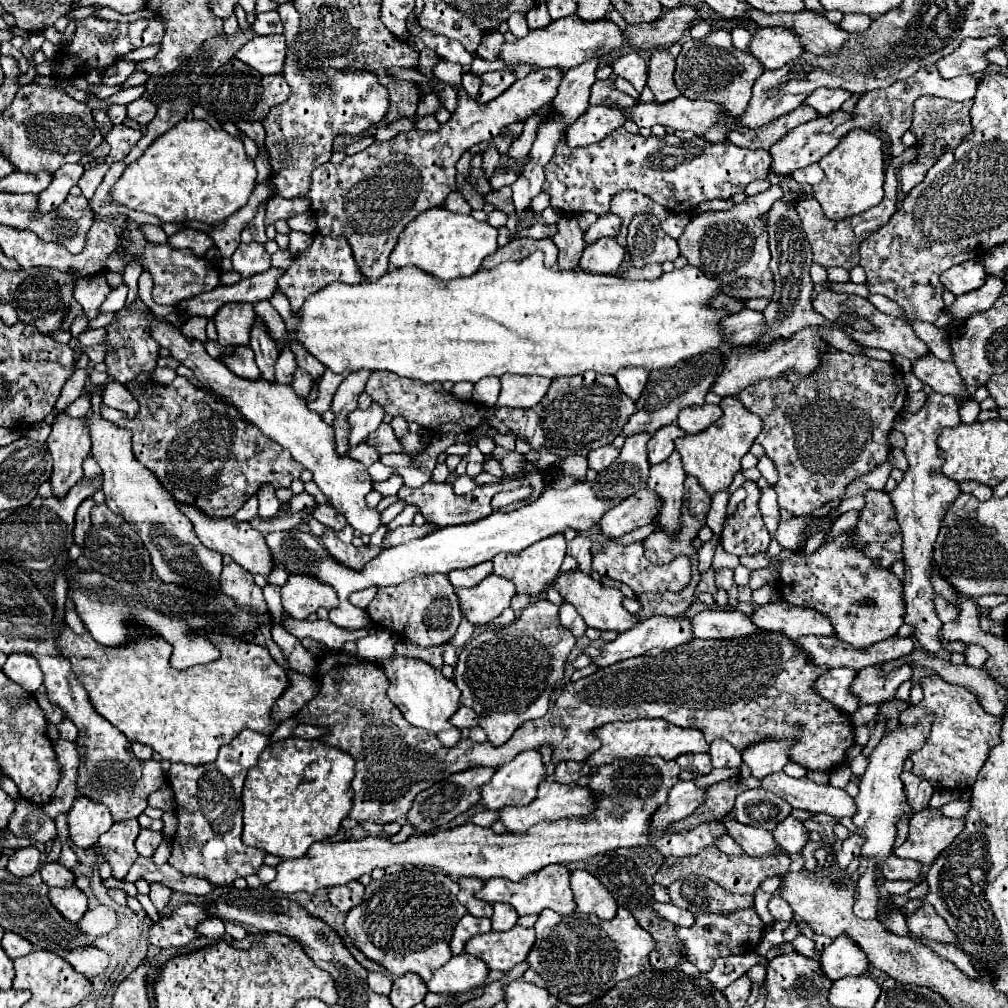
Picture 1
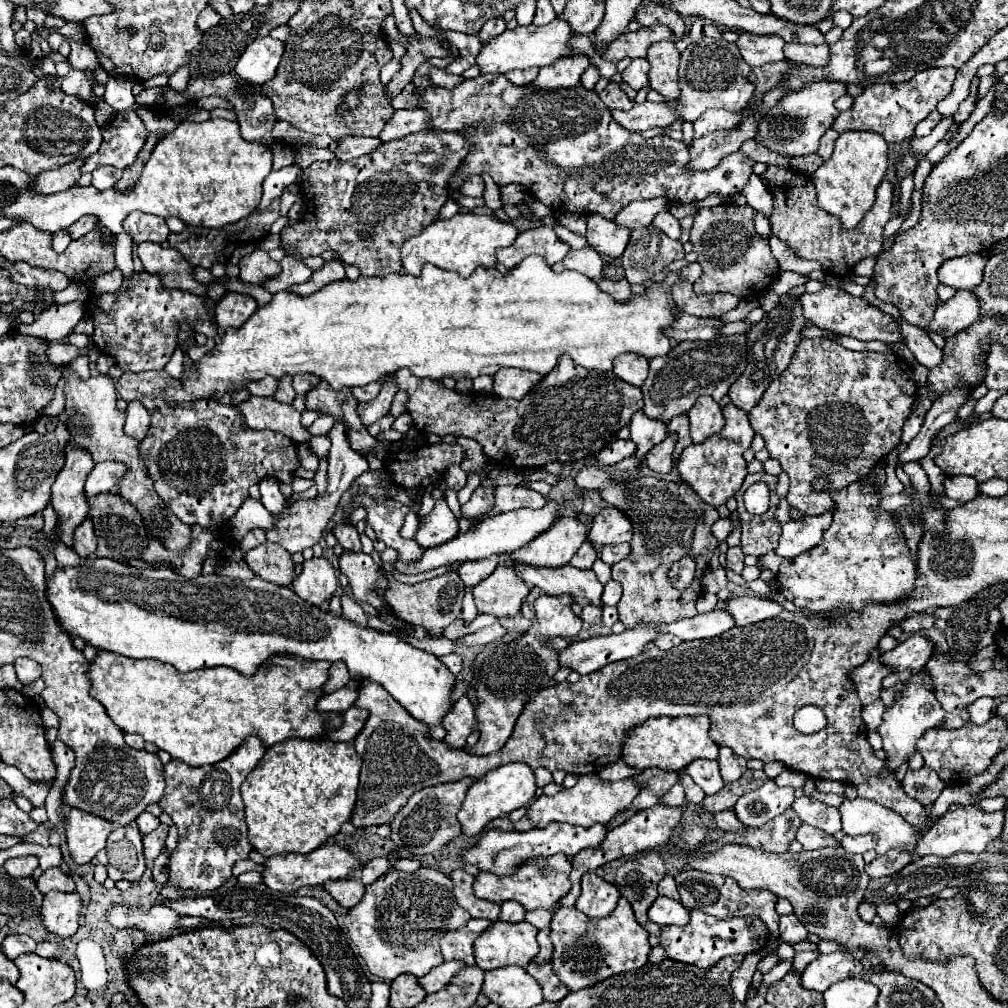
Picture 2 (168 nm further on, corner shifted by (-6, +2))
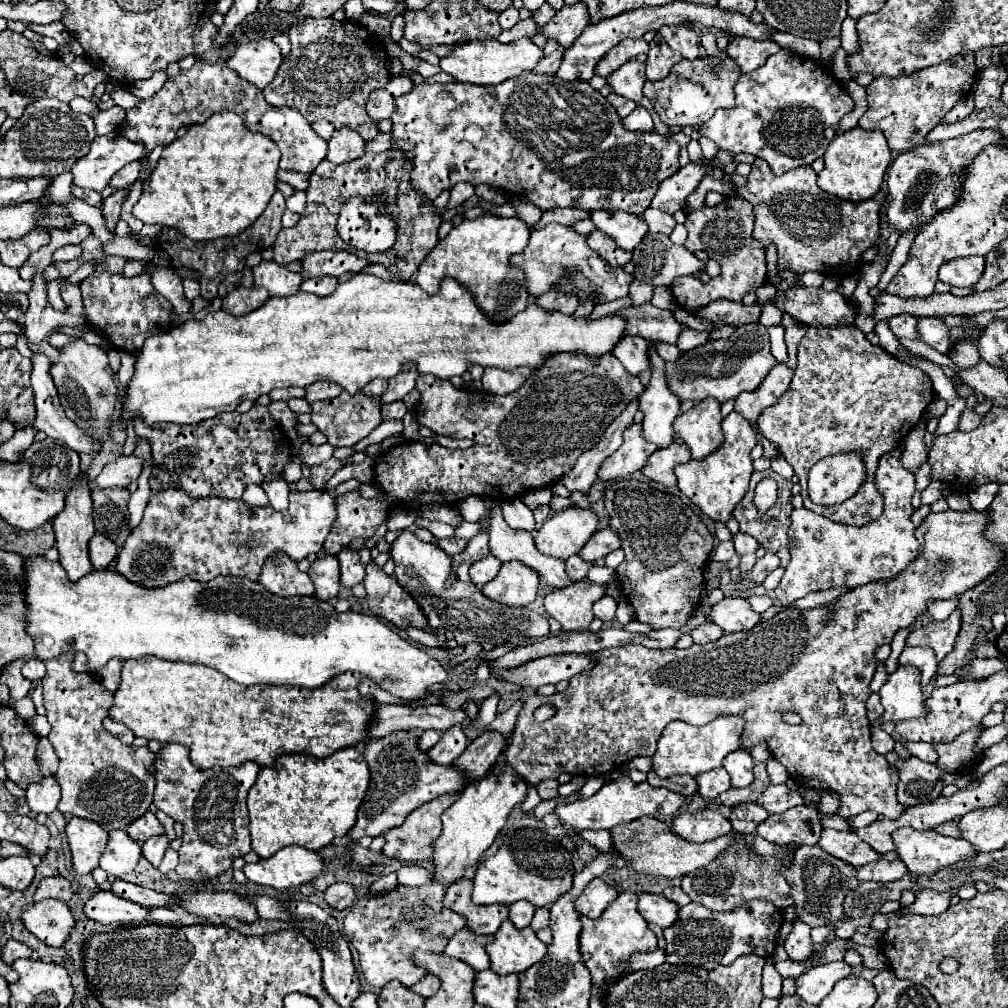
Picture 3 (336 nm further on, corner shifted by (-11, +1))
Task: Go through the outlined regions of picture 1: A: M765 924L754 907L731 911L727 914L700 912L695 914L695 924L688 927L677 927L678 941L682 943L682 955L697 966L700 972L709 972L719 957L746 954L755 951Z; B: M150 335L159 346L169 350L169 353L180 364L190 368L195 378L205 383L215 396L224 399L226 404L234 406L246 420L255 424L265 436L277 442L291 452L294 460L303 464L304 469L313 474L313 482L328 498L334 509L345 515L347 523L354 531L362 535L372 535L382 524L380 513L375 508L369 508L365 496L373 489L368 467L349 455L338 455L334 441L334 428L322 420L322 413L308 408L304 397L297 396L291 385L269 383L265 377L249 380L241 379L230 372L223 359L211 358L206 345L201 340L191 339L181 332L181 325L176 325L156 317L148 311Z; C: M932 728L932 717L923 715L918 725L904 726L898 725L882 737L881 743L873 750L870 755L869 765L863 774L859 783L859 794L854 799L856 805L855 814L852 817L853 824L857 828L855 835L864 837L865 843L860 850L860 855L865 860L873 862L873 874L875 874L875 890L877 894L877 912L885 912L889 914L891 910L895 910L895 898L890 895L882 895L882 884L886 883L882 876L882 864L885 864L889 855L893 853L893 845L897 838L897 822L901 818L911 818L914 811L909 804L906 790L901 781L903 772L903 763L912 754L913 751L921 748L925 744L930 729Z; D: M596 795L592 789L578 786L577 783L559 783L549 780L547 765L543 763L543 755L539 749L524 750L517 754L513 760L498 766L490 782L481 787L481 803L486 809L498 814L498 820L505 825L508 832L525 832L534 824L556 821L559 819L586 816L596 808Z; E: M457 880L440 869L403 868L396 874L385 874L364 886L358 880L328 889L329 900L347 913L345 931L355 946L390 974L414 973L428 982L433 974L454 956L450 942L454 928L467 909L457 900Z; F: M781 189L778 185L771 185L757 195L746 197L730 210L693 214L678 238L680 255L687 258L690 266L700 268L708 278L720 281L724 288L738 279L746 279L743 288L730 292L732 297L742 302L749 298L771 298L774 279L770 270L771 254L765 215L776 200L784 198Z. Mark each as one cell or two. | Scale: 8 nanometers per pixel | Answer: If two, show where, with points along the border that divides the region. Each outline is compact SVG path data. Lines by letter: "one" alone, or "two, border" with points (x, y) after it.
A: one
B: one
C: one
D: two, border (548, 780), (544, 779), (538, 785), (535, 797), (528, 803), (505, 805), (494, 811)
E: two, border (364, 886), (362, 899), (348, 913)
F: one

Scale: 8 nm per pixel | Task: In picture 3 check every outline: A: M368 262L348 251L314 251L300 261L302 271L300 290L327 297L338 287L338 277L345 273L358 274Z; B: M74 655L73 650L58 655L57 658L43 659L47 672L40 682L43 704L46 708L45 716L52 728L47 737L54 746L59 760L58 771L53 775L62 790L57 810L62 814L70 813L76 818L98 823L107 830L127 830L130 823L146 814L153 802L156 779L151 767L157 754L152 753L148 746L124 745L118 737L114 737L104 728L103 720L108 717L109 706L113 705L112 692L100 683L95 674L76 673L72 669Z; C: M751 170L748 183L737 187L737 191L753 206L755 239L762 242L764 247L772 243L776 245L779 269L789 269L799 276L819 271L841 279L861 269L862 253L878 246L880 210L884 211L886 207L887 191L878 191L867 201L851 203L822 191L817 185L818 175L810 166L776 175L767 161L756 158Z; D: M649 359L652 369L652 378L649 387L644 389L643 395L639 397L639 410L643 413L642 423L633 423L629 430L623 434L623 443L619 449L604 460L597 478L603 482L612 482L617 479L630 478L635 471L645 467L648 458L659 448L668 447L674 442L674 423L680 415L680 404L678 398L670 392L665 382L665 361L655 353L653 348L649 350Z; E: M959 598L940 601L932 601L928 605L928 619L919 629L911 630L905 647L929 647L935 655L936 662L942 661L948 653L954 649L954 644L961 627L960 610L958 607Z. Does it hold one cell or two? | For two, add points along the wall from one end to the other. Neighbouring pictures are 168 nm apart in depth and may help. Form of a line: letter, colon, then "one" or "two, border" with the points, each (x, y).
A: two, border (337, 277), (328, 274), (303, 280)
B: one
C: one
D: two, border (641, 424), (640, 433), (648, 441), (655, 443), (659, 447)
E: two, border (956, 607), (943, 620), (929, 618)

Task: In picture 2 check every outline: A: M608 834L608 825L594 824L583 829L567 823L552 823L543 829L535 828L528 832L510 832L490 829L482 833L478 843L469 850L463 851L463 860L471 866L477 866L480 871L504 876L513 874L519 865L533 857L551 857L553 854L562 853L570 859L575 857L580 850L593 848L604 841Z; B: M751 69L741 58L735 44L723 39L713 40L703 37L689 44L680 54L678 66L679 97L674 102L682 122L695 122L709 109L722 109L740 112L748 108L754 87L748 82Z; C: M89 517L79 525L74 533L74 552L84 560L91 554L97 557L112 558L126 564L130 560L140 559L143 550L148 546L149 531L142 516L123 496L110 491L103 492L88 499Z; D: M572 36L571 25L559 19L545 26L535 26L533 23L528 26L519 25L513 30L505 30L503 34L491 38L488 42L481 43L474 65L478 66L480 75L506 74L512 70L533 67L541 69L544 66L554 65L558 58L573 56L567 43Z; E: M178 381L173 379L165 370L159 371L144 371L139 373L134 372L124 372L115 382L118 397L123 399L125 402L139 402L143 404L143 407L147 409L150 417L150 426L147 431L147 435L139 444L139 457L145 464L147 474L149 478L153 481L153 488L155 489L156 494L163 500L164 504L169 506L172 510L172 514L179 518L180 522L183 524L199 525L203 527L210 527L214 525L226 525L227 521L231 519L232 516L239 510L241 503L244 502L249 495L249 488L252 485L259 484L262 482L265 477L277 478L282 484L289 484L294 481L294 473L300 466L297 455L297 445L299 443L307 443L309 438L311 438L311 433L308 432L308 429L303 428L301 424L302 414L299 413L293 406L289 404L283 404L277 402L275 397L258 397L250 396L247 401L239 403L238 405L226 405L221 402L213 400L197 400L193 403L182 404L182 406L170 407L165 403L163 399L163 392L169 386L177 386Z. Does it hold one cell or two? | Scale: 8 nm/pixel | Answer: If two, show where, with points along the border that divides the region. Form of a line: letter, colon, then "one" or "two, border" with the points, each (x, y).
A: one
B: one
C: two, border (89, 516), (97, 539), (96, 553)
D: one
E: two, border (238, 405), (237, 407), (248, 426), (279, 431), (296, 443)

